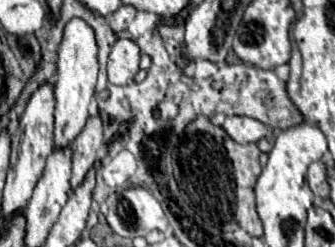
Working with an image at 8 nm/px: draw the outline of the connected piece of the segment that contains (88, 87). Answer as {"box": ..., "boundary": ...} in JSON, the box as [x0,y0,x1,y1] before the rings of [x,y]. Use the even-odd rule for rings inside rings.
{"box":[55,18,97,150],"boundary":[[[73,18],[63,32],[63,42],[57,62],[57,82],[55,82],[55,150],[67,148],[85,128],[89,118],[89,106],[95,96],[97,84],[97,44],[93,30],[79,18]]]}

